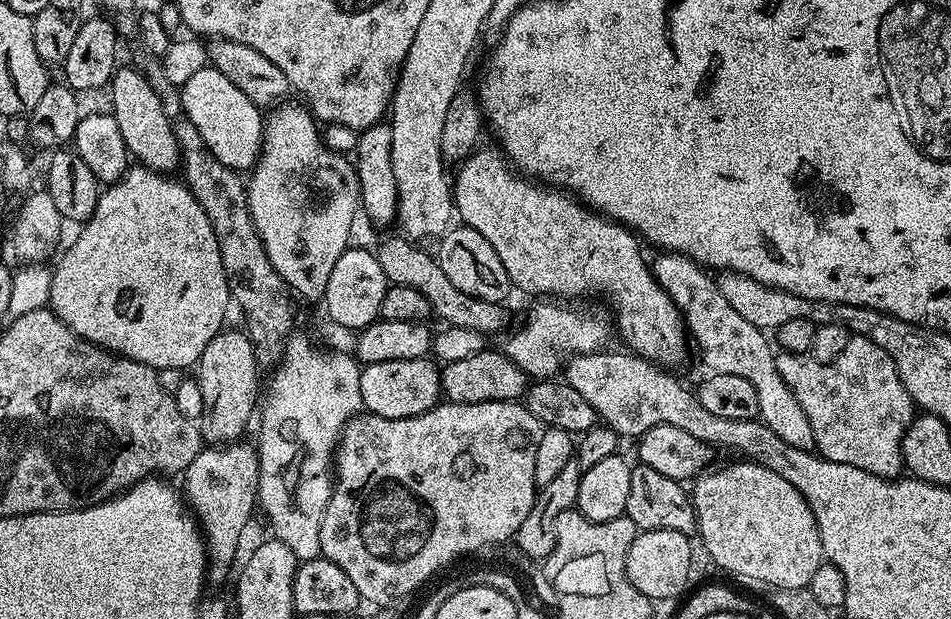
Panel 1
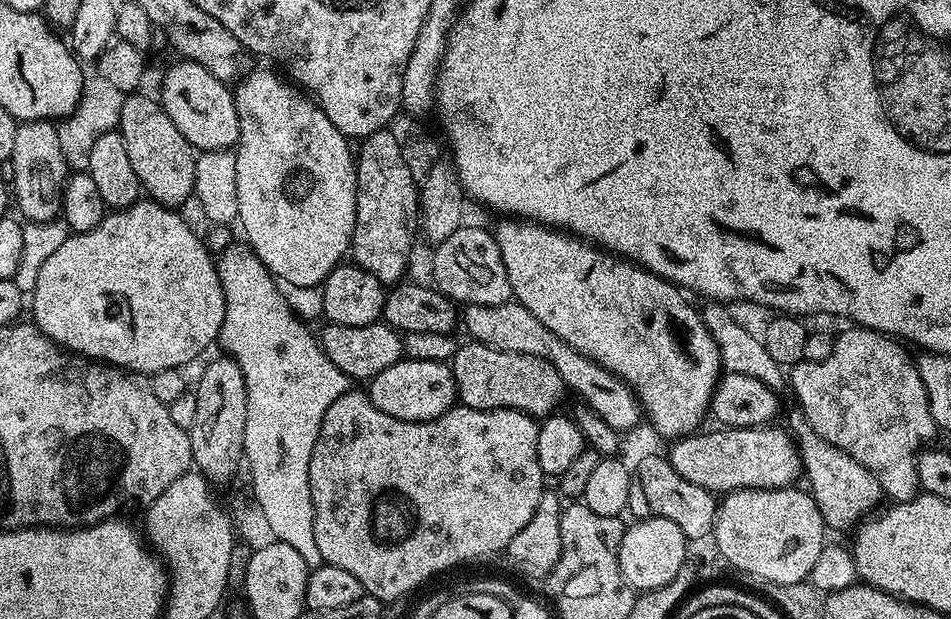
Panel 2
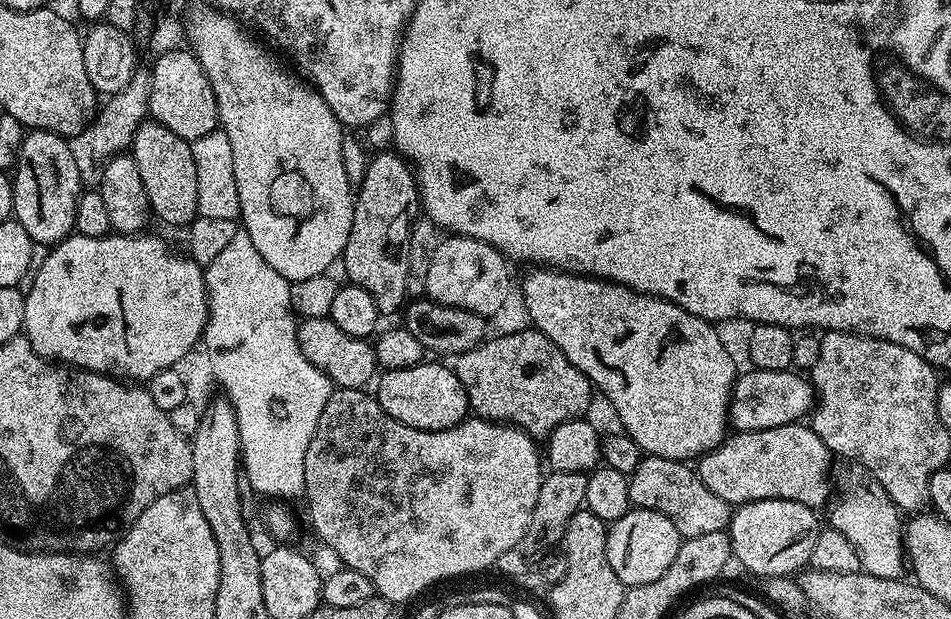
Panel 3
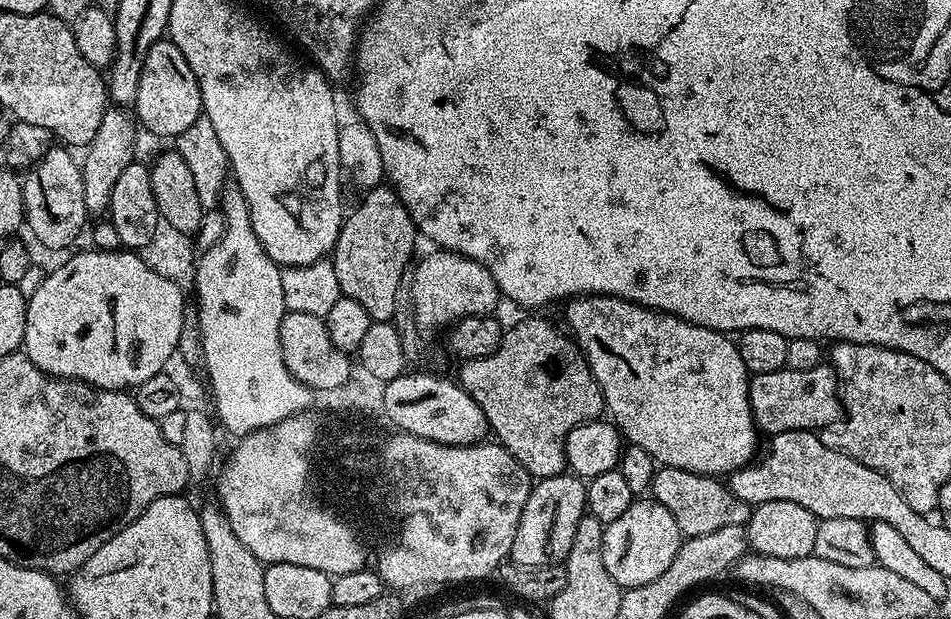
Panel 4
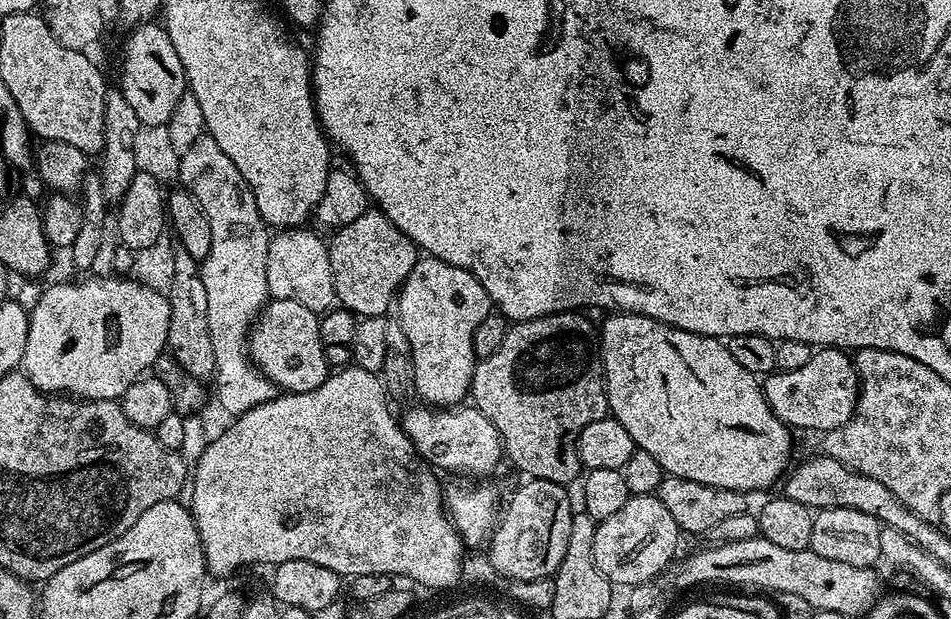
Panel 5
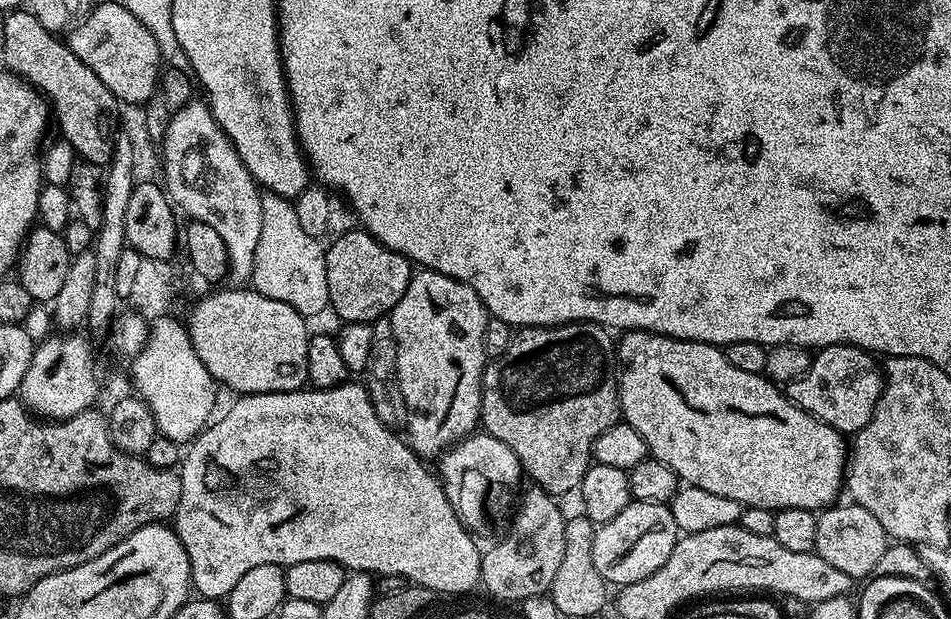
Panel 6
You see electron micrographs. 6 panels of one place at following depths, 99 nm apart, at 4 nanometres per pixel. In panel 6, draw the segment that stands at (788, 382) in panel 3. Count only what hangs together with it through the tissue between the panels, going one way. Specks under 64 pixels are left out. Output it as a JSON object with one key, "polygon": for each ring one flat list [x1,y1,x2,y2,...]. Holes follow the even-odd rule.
{"polygon":[[832,344,812,357,810,370,786,386,788,399,806,409,811,416,834,426,834,430,855,434,870,422,884,389,884,373,877,357,852,344]]}

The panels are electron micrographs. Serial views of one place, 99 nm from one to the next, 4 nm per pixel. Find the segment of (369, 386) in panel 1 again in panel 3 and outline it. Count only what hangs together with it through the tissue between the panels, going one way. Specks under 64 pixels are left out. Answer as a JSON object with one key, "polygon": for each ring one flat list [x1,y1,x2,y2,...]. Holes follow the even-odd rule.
{"polygon":[[421,362,409,368,393,368,379,377,380,385,374,388,376,401,398,422,414,426,418,430,446,430,466,419,470,409,466,390,458,382,455,371,447,363]]}

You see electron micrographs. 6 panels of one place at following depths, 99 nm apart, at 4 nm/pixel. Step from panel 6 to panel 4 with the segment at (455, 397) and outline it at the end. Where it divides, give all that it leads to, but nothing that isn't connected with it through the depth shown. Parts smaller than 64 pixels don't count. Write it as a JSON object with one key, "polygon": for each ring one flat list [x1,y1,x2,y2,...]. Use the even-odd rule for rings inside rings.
{"polygon":[[432,250,421,264,415,265,414,314,421,329,447,329,457,320,467,316,486,316,495,313,496,303,501,303,500,288,490,270,458,252]]}

